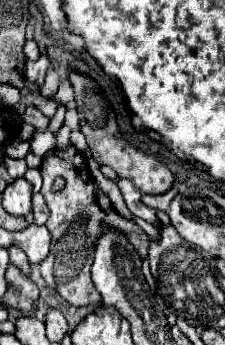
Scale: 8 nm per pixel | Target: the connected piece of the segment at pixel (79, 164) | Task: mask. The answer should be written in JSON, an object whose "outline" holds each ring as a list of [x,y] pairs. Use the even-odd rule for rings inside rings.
{"outline":[[[72,146],[68,150],[59,150],[55,148],[42,158],[42,166],[40,166],[44,184],[42,184],[42,196],[46,198],[46,204],[50,208],[50,218],[46,222],[46,228],[52,234],[52,246],[50,246],[50,254],[40,262],[40,272],[42,278],[46,280],[46,284],[50,288],[54,288],[66,302],[74,304],[74,306],[88,306],[88,304],[98,304],[102,298],[96,292],[92,280],[90,280],[90,266],[92,266],[92,250],[94,250],[94,242],[96,236],[100,234],[100,224],[106,222],[110,226],[118,226],[122,228],[128,238],[136,244],[136,250],[140,256],[146,256],[148,250],[148,236],[146,232],[136,226],[134,222],[126,222],[124,218],[118,216],[118,212],[114,212],[110,199],[90,178],[86,162],[82,158],[82,154]],[[56,178],[64,178],[66,186],[58,192],[52,190]]]}

